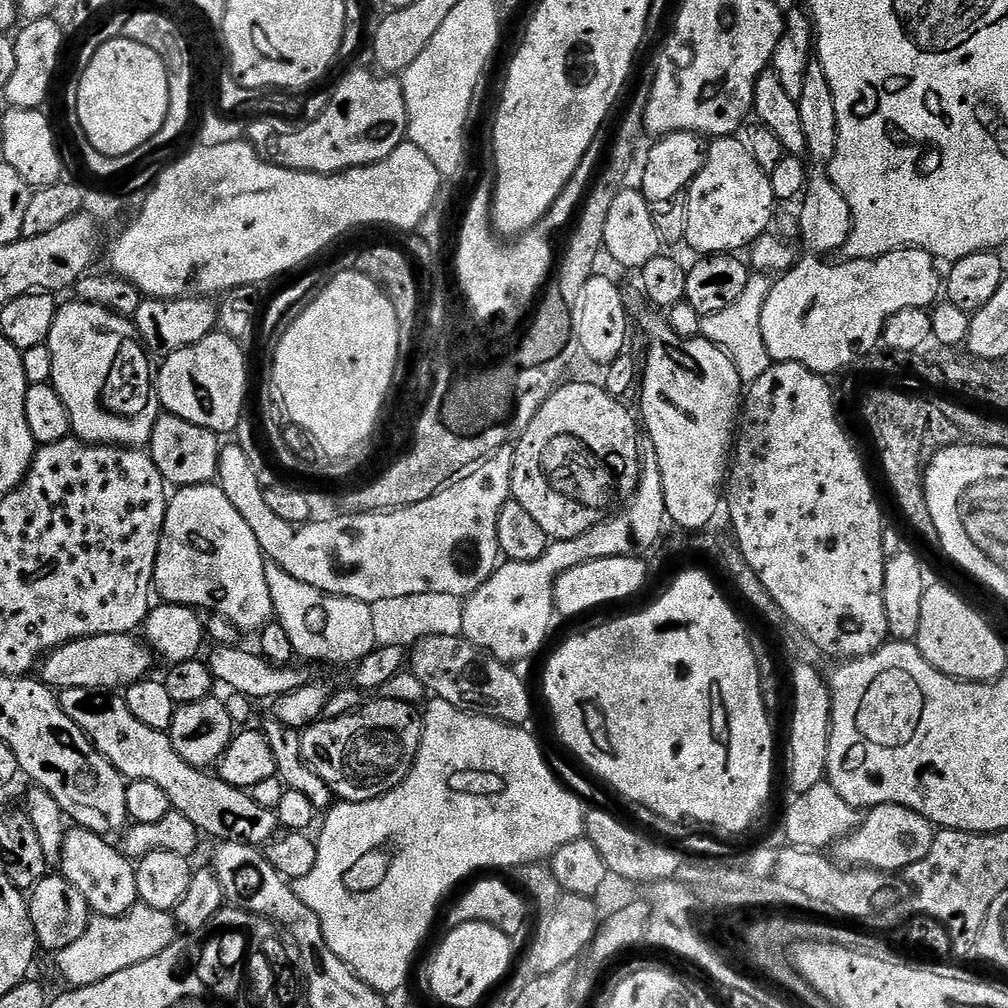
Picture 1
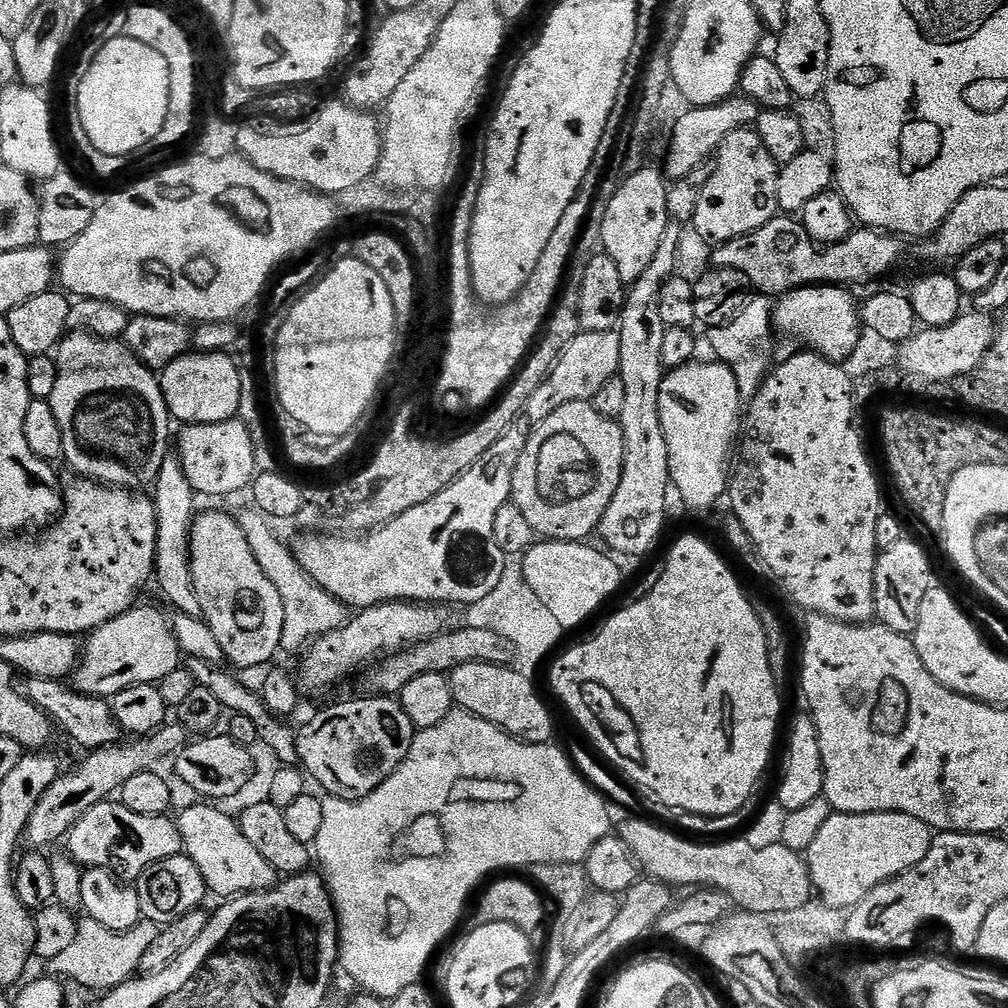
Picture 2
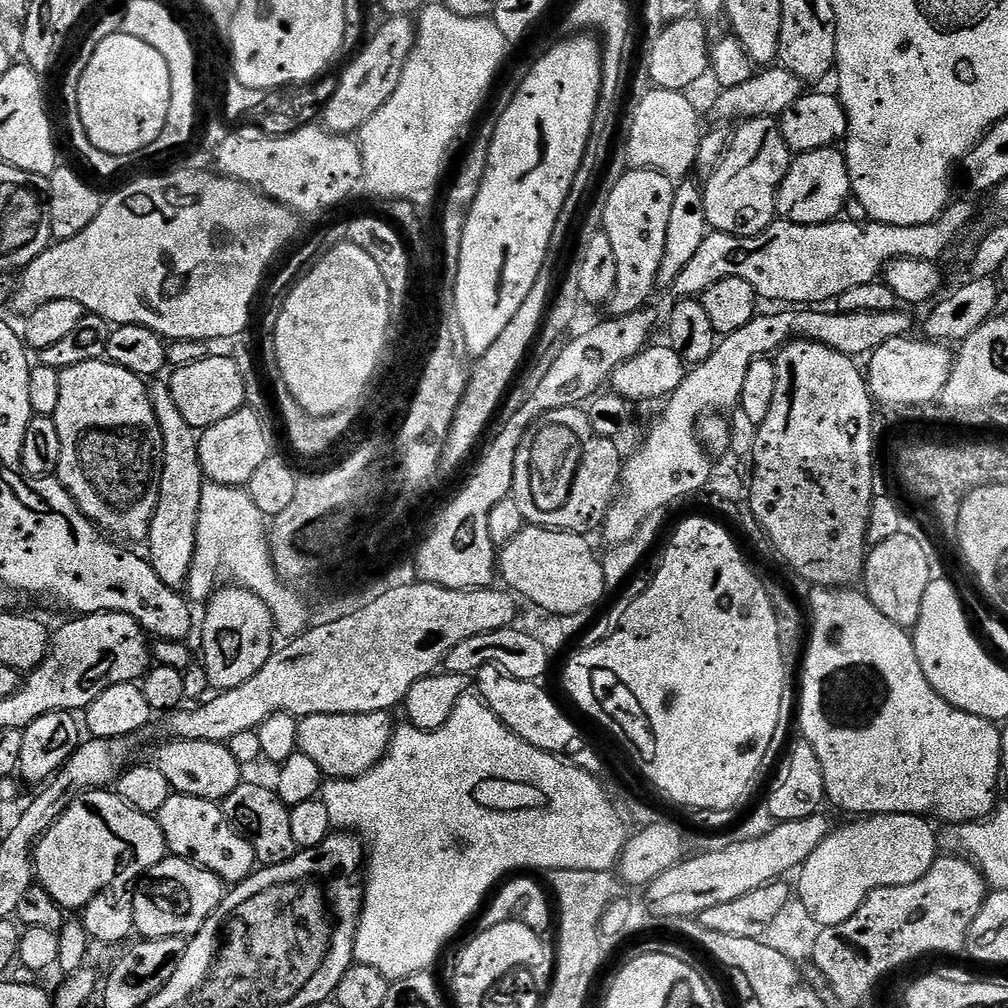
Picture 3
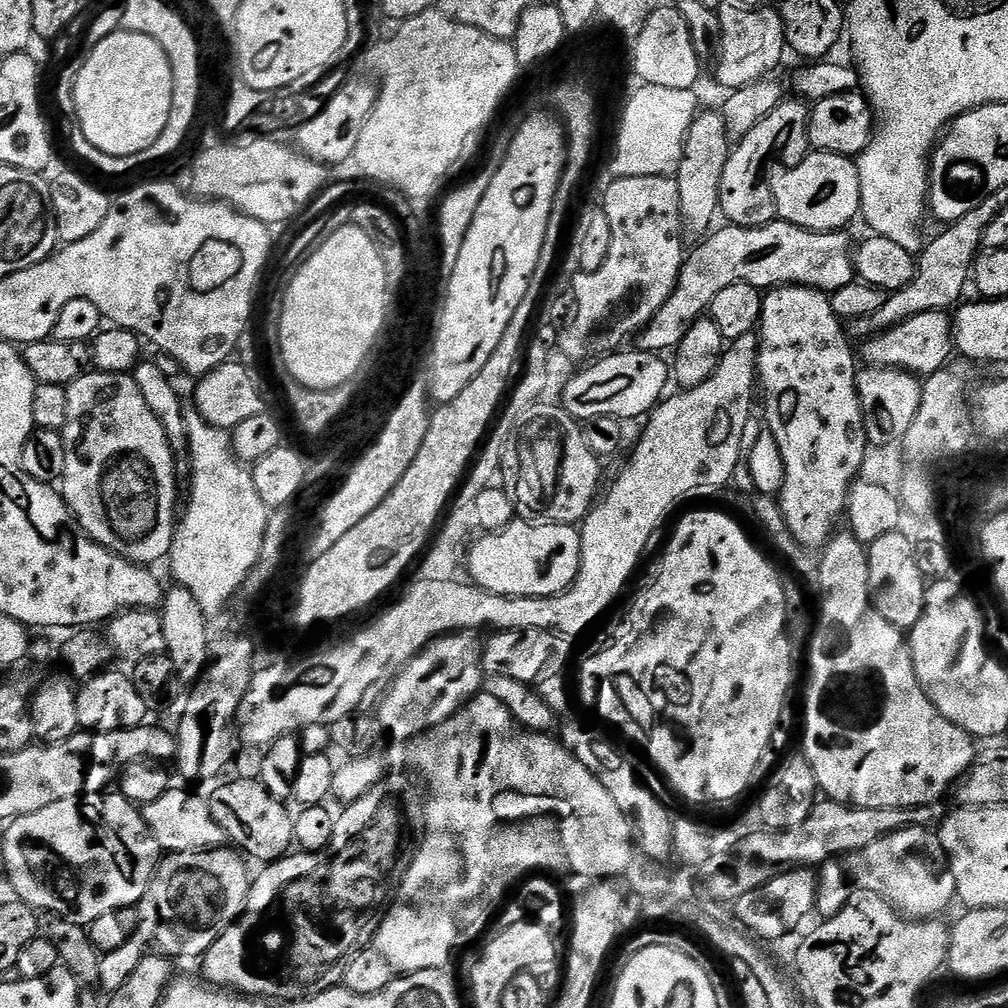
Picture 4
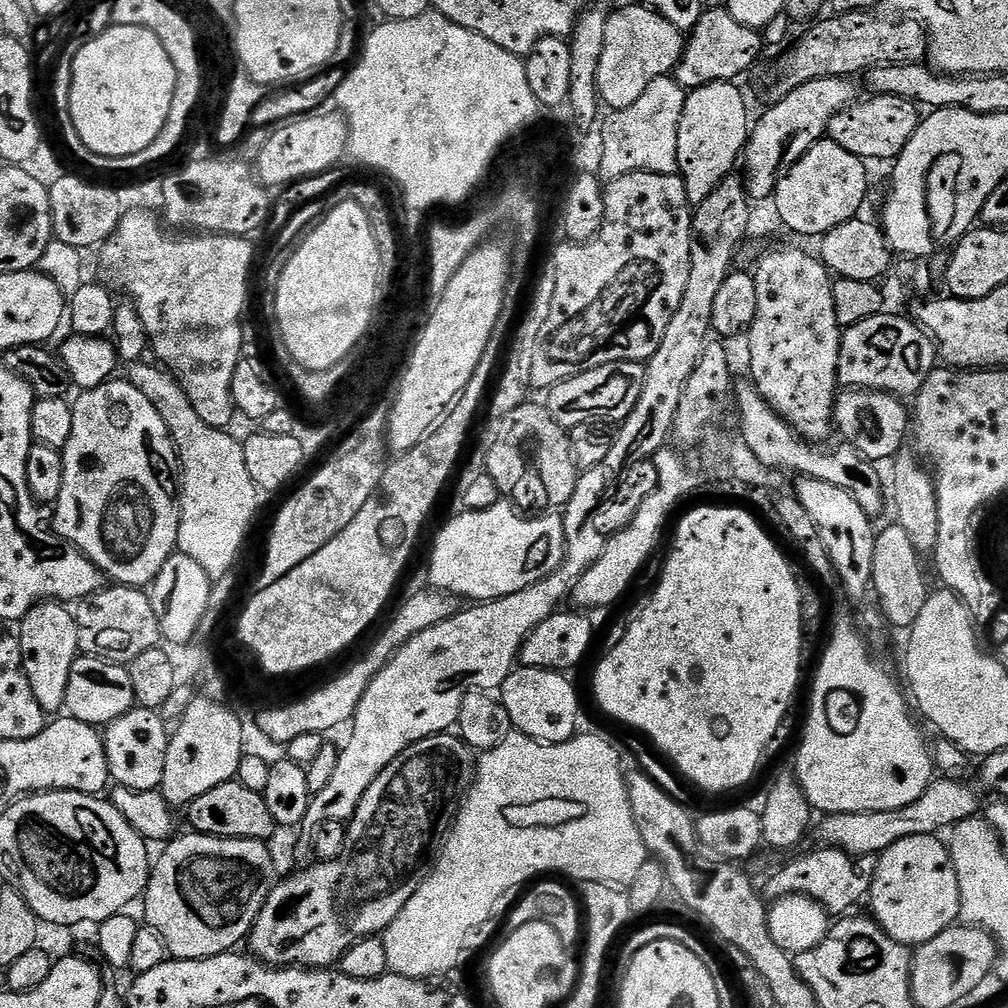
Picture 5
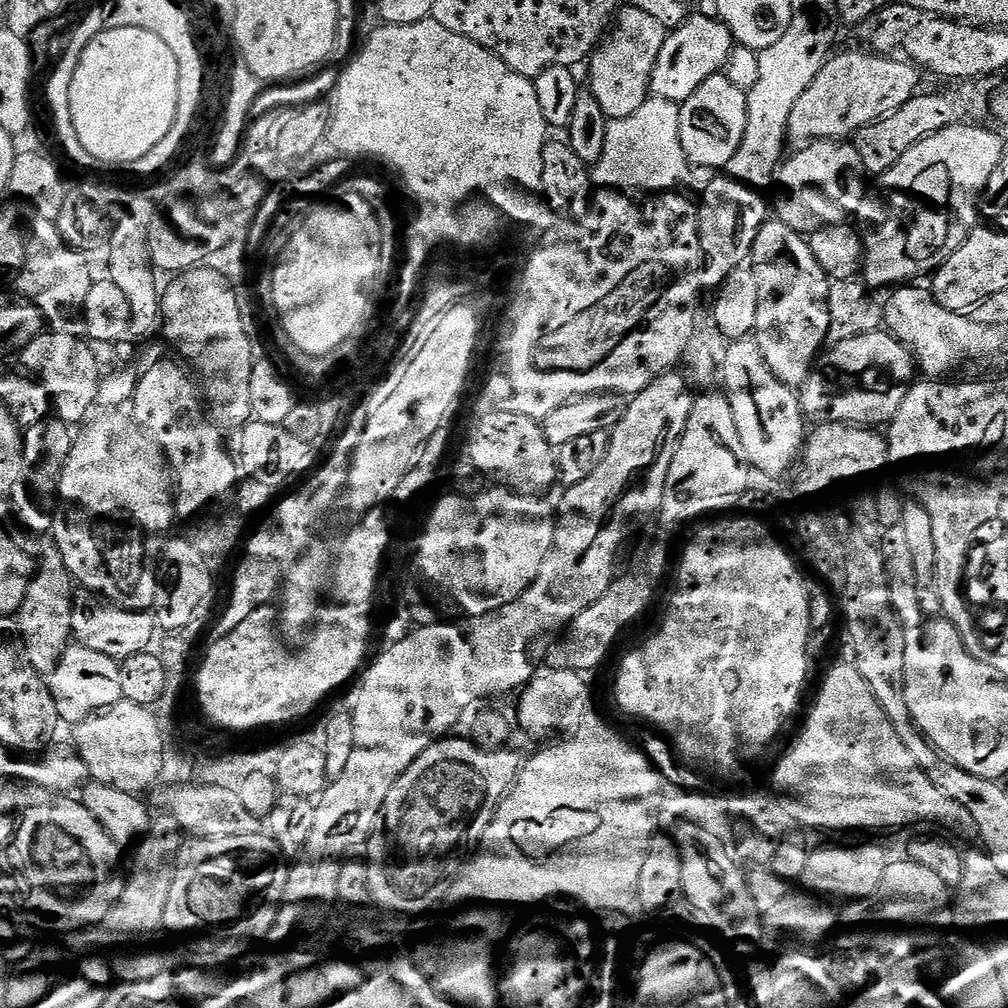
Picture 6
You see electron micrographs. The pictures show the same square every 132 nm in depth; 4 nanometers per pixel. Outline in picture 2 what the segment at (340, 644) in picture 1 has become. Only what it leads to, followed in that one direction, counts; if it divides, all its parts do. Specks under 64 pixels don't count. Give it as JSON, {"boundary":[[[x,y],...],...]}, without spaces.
{"boundary":[[[259,510],[251,511],[239,513],[240,529],[244,531],[250,542],[250,550],[254,550],[254,558],[258,562],[258,566],[262,566],[266,578],[270,578],[270,582],[274,582],[274,586],[278,586],[278,594],[282,594],[282,606],[284,607],[283,651],[285,653],[298,651],[297,653],[299,653],[305,646],[311,645],[313,640],[318,640],[345,624],[345,605],[326,590],[322,590],[322,586],[318,586],[318,582],[314,582],[314,578],[310,578],[310,574],[306,574],[306,570],[300,565],[297,553],[292,553],[276,537],[269,517]]]}

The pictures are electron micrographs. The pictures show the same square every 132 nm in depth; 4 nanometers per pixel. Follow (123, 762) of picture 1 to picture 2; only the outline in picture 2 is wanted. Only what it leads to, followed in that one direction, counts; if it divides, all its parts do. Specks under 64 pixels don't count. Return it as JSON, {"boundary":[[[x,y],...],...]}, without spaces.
{"boundary":[[[27,677],[23,681],[22,691],[24,697],[34,702],[40,710],[50,717],[53,725],[60,728],[83,750],[104,748],[107,744],[115,744],[121,739],[122,729],[116,721],[116,715],[111,703],[103,696],[87,696],[72,686],[66,686],[63,680],[50,678]]]}

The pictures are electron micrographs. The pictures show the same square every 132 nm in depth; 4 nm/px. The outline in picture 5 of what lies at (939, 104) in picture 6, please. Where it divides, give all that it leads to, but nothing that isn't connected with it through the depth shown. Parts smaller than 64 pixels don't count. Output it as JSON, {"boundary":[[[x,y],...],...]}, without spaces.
{"boundary":[[[875,94],[869,95],[867,98],[869,100],[861,99],[846,110],[834,114],[828,127],[827,139],[842,146],[842,150],[850,150],[850,154],[854,154],[865,162],[871,162],[871,160],[895,161],[896,157],[902,154],[902,150],[906,150],[906,142],[910,142],[910,138],[914,138],[914,130],[918,130],[922,119],[921,109],[906,98]]]}

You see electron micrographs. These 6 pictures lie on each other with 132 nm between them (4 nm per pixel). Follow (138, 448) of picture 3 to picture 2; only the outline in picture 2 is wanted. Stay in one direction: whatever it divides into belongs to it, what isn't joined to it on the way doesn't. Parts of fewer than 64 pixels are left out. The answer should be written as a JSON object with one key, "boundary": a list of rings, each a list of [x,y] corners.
{"boundary":[[[88,332],[65,335],[54,359],[58,366],[58,382],[50,403],[62,430],[63,459],[76,471],[73,473],[86,480],[95,480],[97,484],[107,484],[109,488],[144,490],[147,484],[148,487],[155,485],[158,470],[162,470],[162,462],[170,454],[170,437],[174,432],[157,373],[147,368],[127,344],[120,340],[103,340]]]}

